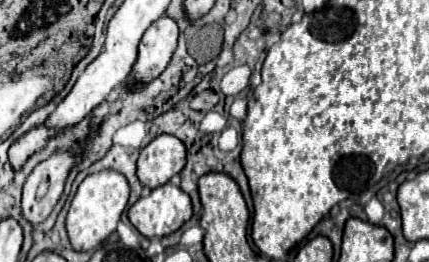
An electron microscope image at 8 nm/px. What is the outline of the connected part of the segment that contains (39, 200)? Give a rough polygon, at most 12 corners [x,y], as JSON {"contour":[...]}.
{"contour":[[57,153],[23,185],[21,211],[31,225],[49,217],[79,155]]}

